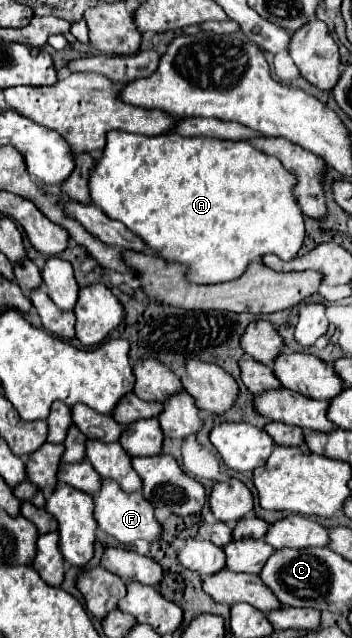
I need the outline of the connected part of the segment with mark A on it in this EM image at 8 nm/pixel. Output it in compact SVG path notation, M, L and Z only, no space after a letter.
M118 130L108 132L102 156L96 160L94 168L90 170L90 178L88 178L90 198L92 198L94 206L98 206L106 216L120 220L130 232L134 232L138 238L144 240L144 244L148 246L150 252L158 254L158 258L162 258L164 262L182 264L186 268L186 274L184 274L186 280L198 282L198 284L216 284L216 282L234 280L244 272L248 262L252 262L264 254L276 254L282 260L292 260L296 256L296 252L300 250L300 246L304 242L304 216L294 200L292 186L294 186L294 176L286 168L282 168L280 160L256 150L248 142L242 142L242 140L226 142L226 140L210 140L210 138L198 138L198 136L186 138L186 136L178 136L174 132L166 132L166 134L158 134L158 136L128 134L128 132L118 132Z

